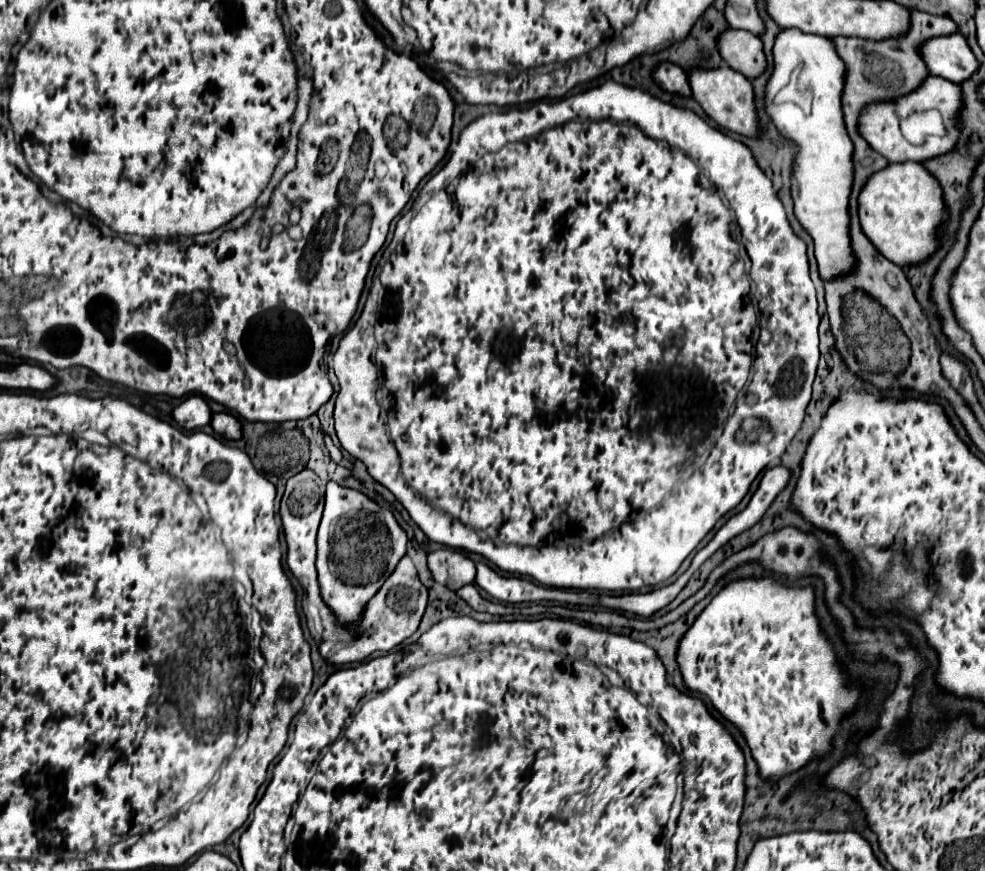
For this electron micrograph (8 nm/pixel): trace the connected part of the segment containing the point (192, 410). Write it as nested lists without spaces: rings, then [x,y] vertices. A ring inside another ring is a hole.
[[[189,396],[185,402],[181,402],[173,410],[175,422],[185,430],[195,430],[195,428],[207,426],[211,422],[211,416],[213,414],[201,396]]]

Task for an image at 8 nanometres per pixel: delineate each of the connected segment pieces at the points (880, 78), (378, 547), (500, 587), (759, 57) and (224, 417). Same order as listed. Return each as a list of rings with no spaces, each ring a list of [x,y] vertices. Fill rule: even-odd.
[[[911,10],[911,30],[907,36],[903,36],[903,40],[899,40],[899,38],[885,40],[883,46],[877,42],[859,40],[859,38],[835,38],[833,40],[837,44],[839,56],[843,58],[845,66],[847,66],[847,84],[843,90],[843,112],[845,112],[847,132],[855,144],[855,154],[853,154],[855,184],[865,184],[871,174],[889,166],[889,162],[883,160],[883,156],[879,156],[879,152],[869,148],[869,144],[859,136],[859,116],[861,116],[863,108],[873,102],[881,102],[881,100],[893,102],[901,96],[915,92],[923,84],[923,78],[929,76],[929,68],[925,66],[919,48],[923,48],[923,44],[931,38],[949,36],[955,32],[959,32],[959,26],[951,18]]]
[[[329,482],[317,546],[317,574],[323,600],[335,612],[339,624],[353,624],[361,618],[367,600],[375,596],[405,556],[407,534],[389,510],[377,506],[363,492]]]
[[[477,564],[477,586],[483,588],[489,596],[499,602],[519,604],[519,602],[555,601],[552,598],[552,589],[545,588],[534,582],[513,576],[501,576],[491,570],[487,564]]]
[[[725,30],[719,36],[719,52],[723,60],[749,80],[761,76],[767,68],[763,42],[759,36],[745,30]]]
[[[225,412],[215,414],[211,426],[223,438],[229,438],[229,440],[239,440],[241,438],[241,422],[233,414],[225,414]]]

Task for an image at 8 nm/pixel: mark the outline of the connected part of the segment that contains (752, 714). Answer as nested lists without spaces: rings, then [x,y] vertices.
[[[761,578],[761,580],[739,580],[729,584],[727,588],[723,588],[713,600],[711,604],[699,614],[699,618],[695,620],[695,624],[689,628],[689,632],[685,634],[685,638],[679,644],[679,652],[677,652],[677,662],[681,666],[681,674],[687,682],[689,690],[701,692],[705,694],[711,704],[715,706],[717,712],[721,712],[729,722],[733,722],[735,726],[741,728],[743,736],[749,742],[749,748],[753,752],[755,762],[759,764],[759,774],[763,778],[771,778],[771,780],[779,780],[795,770],[799,770],[801,766],[805,766],[811,758],[821,756],[829,750],[829,742],[835,736],[841,718],[851,712],[857,706],[857,698],[859,698],[859,690],[857,688],[847,688],[845,684],[845,674],[837,668],[837,660],[835,660],[835,652],[829,646],[827,648],[827,640],[825,636],[819,632],[819,624],[815,616],[815,606],[813,606],[813,590],[807,588],[785,588],[779,582],[771,580],[771,578]]]

